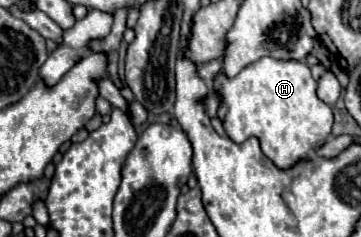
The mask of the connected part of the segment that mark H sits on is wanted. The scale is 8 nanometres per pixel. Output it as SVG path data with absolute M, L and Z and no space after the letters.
M264 57L246 65L236 77L218 73L212 81L220 95L218 119L226 135L234 143L244 143L248 137L258 137L262 151L276 167L292 167L300 159L308 159L312 147L320 147L332 131L332 109L316 95L316 81L304 61Z

